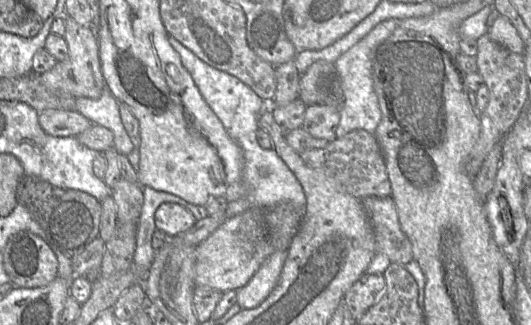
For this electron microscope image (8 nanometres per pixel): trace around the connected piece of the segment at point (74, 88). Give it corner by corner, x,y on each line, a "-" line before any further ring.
69,16
64,19
68,57
64,61
58,61
51,70
39,75
40,81
51,92
67,93
76,99
98,99
106,89
106,82
101,72
96,32
93,27
82,26

